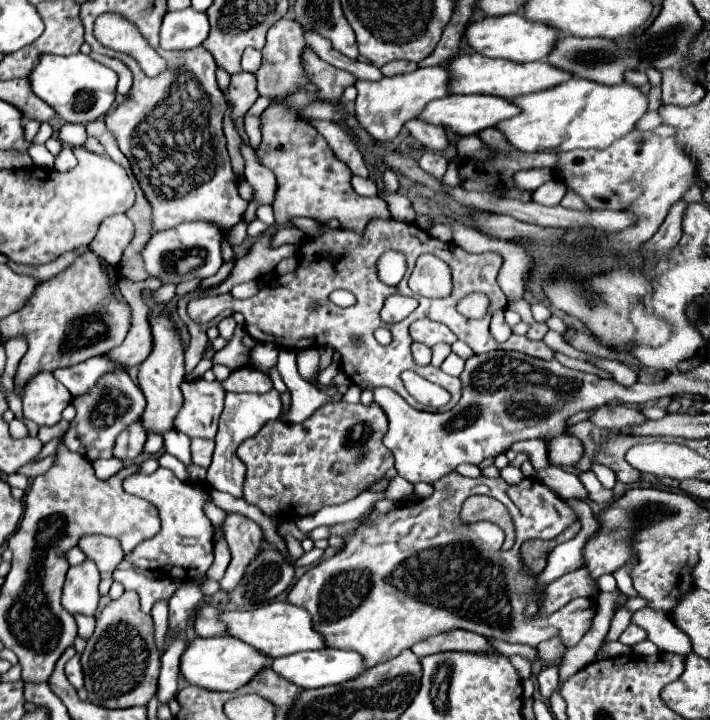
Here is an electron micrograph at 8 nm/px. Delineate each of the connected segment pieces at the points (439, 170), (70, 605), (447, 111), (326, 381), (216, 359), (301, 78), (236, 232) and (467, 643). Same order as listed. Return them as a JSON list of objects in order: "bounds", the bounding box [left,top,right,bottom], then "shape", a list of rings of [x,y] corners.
[{"bounds":[419,150,447,180],"shape":[[[425,150],[423,152],[423,156],[419,160],[419,166],[425,172],[429,172],[429,176],[439,176],[439,180],[447,172],[447,160],[439,152],[431,152],[431,150]]]},{"bounds":[63,560,99,616],"shape":[[[93,560],[71,566],[63,586],[63,606],[71,614],[95,616],[99,604],[99,570]]]},{"bounds":[419,94,521,136],"shape":[[[455,94],[455,96],[447,96],[447,98],[439,98],[439,100],[429,102],[419,118],[427,120],[431,124],[443,126],[445,130],[451,130],[453,134],[467,136],[467,134],[479,134],[483,128],[497,126],[499,122],[517,116],[519,112],[521,112],[521,108],[517,108],[517,104],[513,104],[511,100],[499,98],[499,96],[489,96],[489,94],[463,96],[463,94]]]},{"bounds":[318,362,340,385],"shape":[[[332,362],[318,376],[318,383],[321,385],[330,385],[333,378],[339,373],[340,365],[337,362]]]},{"bounds":[211,325,249,371],"shape":[[[243,325],[236,326],[234,335],[225,348],[216,352],[211,358],[214,365],[225,365],[231,371],[245,366],[249,356],[249,350],[242,344],[245,332]]]},{"bounds":[257,18,311,98],"shape":[[[281,18],[279,22],[275,22],[269,32],[267,32],[267,44],[263,48],[263,62],[261,68],[257,70],[257,90],[261,96],[267,98],[275,98],[275,96],[289,96],[293,92],[297,92],[299,88],[307,88],[311,90],[311,82],[307,82],[305,78],[305,70],[301,64],[301,52],[305,48],[305,40],[303,40],[303,30],[301,26],[291,20],[291,18]]]},{"bounds":[227,222,247,246],"shape":[[[239,222],[235,224],[231,230],[229,230],[229,236],[227,236],[227,242],[231,246],[239,246],[247,240],[247,224],[245,222]]]},{"bounds":[411,630,497,656],"shape":[[[451,630],[445,634],[431,636],[411,648],[417,656],[429,656],[433,652],[491,652],[497,654],[495,648],[491,648],[489,640],[485,640],[479,634],[467,632],[467,630]]]}]

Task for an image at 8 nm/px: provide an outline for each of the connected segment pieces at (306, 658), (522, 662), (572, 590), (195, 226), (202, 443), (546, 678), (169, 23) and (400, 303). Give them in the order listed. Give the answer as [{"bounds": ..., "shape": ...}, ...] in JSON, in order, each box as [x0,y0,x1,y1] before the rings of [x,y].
[{"bounds":[271,648,367,688],"shape":[[[337,648],[297,652],[291,656],[283,656],[283,658],[277,658],[271,668],[279,676],[287,678],[293,684],[299,684],[301,688],[321,688],[321,686],[331,686],[331,684],[343,684],[347,680],[355,680],[355,676],[361,676],[367,670],[363,656],[359,656],[359,652],[337,650]]]},{"bounds":[509,656,531,680],"shape":[[[511,656],[509,660],[515,666],[515,670],[519,672],[521,680],[527,680],[531,676],[531,664],[529,664],[529,660],[525,660],[523,656]]]},{"bounds":[541,568,599,616],"shape":[[[581,568],[581,570],[569,572],[569,574],[557,578],[555,582],[547,584],[545,592],[547,594],[541,604],[543,616],[555,612],[557,608],[561,608],[563,604],[567,604],[569,600],[573,600],[577,596],[593,596],[595,592],[599,592],[599,588],[597,588],[597,582],[591,580],[587,568]]]},{"bounds":[141,222,225,284],"shape":[[[183,222],[175,228],[169,228],[169,230],[163,230],[163,232],[157,232],[149,244],[145,246],[145,250],[141,252],[143,260],[145,260],[145,268],[149,272],[149,276],[157,276],[163,280],[163,284],[169,284],[169,282],[185,282],[185,280],[191,280],[191,278],[207,278],[207,276],[213,276],[221,264],[223,264],[223,258],[221,258],[221,240],[225,238],[225,232],[217,226],[217,224],[211,224],[211,222]]]},{"bounds":[191,438,213,468],"shape":[[[195,438],[191,440],[191,462],[195,466],[207,468],[211,464],[211,456],[213,456],[213,440],[203,440],[203,438]]]},{"bounds":[536,664,559,700],"shape":[[[554,664],[543,667],[536,675],[536,679],[539,684],[539,692],[548,700],[556,688],[556,684],[559,683],[559,666]]]},{"bounds":[161,8,209,50],"shape":[[[193,8],[167,12],[161,26],[161,46],[165,50],[191,50],[201,46],[209,34],[207,14]]]},{"bounds":[381,294,417,322],"shape":[[[393,294],[393,296],[389,296],[389,300],[385,302],[385,306],[381,310],[381,320],[383,322],[401,322],[415,308],[417,308],[417,300],[415,298],[401,296],[401,294]]]}]

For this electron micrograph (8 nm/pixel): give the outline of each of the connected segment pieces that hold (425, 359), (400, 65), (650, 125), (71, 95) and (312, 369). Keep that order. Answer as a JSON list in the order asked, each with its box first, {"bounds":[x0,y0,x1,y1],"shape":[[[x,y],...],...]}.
[{"bounds":[411,344,431,364],"shape":[[[413,344],[411,346],[411,352],[413,352],[413,358],[417,364],[429,364],[431,360],[431,348],[427,348],[425,344]]]},{"bounds":[381,60,417,76],"shape":[[[395,60],[395,62],[389,62],[381,68],[381,72],[385,76],[397,76],[397,74],[407,74],[407,72],[413,72],[417,70],[417,64],[415,62],[405,62],[405,60]]]},{"bounds":[637,110,661,130],"shape":[[[653,110],[653,112],[647,112],[647,114],[639,120],[637,128],[639,128],[639,130],[655,130],[659,124],[661,124],[661,116],[659,116],[657,110]]]},{"bounds":[29,54,117,124],"shape":[[[73,54],[73,56],[41,56],[41,62],[29,76],[33,92],[47,100],[51,108],[63,118],[65,122],[89,124],[101,116],[105,116],[115,104],[115,88],[117,88],[117,74],[95,62],[91,56]]]},{"bounds":[296,349,320,381],"shape":[[[305,349],[296,354],[297,368],[300,375],[307,381],[316,380],[319,370],[320,354],[317,349]]]}]

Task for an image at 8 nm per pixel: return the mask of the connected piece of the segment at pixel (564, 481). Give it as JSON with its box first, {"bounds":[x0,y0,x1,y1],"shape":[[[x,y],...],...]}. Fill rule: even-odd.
{"bounds":[535,466,589,502],"shape":[[[547,466],[543,470],[537,470],[535,478],[539,478],[549,488],[553,488],[563,498],[575,498],[575,500],[589,502],[587,490],[583,488],[583,482],[571,470],[563,470],[559,466]]]}

